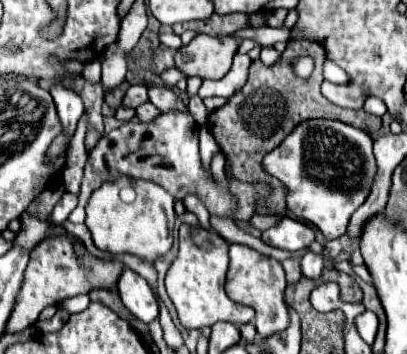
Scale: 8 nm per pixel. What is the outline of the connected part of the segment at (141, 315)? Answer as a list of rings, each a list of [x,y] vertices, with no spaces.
[[[123,268],[117,288],[119,288],[121,302],[135,318],[139,318],[145,324],[149,324],[151,320],[157,318],[159,308],[157,308],[155,294],[151,292],[147,282],[139,274],[135,274],[129,268]]]

